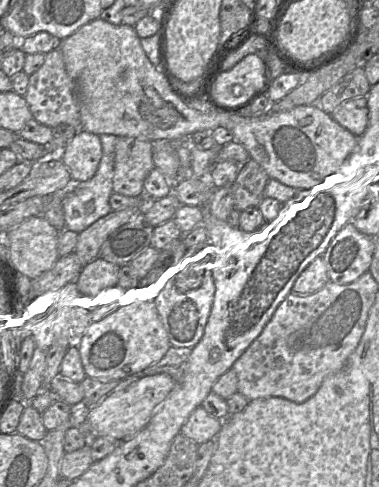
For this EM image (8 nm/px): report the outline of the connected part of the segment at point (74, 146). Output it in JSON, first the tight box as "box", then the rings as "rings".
{"box":[61,131,102,183],"rings":[[[78,131],[64,147],[61,161],[67,167],[73,183],[90,180],[96,173],[102,157],[99,135]]]}

